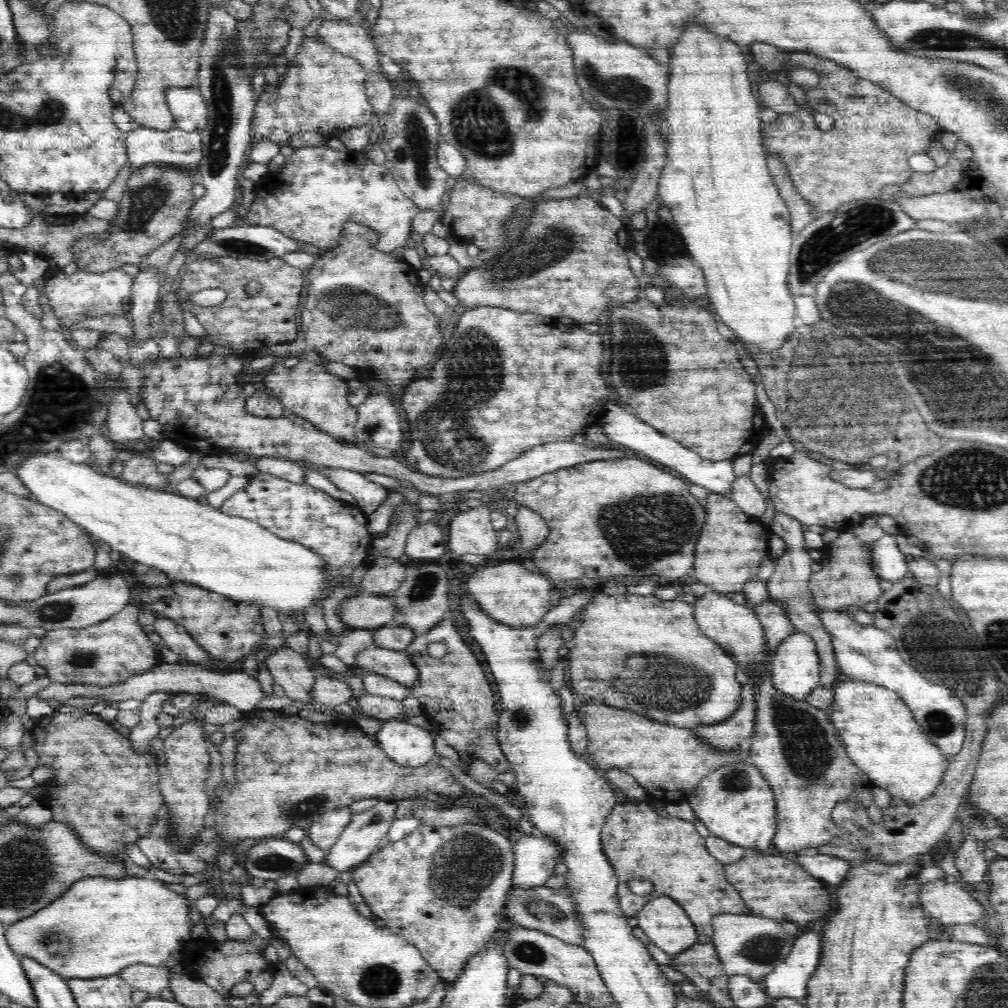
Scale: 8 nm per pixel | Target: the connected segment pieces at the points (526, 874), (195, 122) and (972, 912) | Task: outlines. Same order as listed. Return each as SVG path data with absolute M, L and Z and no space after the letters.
M538 832L523 835L513 846L515 865L513 868L512 888L545 887L546 882L554 876L554 868L562 862L558 859L558 846Z
M193 87L168 88L166 103L179 129L200 133L207 127L208 106L199 89Z
M935 879L921 887L920 905L928 916L936 918L938 925L982 924L986 908L955 881Z

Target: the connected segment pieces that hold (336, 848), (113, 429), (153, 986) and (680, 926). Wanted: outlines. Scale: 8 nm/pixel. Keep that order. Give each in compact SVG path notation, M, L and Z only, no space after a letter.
M380 799L375 807L370 808L360 814L354 814L348 822L346 828L338 836L338 840L325 852L324 861L331 870L344 872L351 871L359 864L366 862L368 857L380 848L380 842L384 839L390 827L396 819L397 804L396 802Z
M116 394L116 398L109 404L108 437L114 444L124 444L132 440L144 438L142 418L138 416L137 408L132 406L130 394Z
M144 963L126 966L119 972L119 975L135 990L148 992L154 997L158 997L162 990L170 986L170 974L166 967Z
M669 896L653 898L638 912L638 926L649 940L672 956L692 948L698 933L682 907Z

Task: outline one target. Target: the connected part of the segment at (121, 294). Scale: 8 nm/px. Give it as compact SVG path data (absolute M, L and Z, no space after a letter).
M122 269L106 272L104 275L92 275L86 272L76 272L66 276L58 272L50 280L46 280L44 288L40 290L46 297L52 312L59 322L58 333L62 333L66 324L86 322L90 318L101 316L121 316L130 319L129 311L124 308L123 302L133 301L133 283L135 276L130 276Z

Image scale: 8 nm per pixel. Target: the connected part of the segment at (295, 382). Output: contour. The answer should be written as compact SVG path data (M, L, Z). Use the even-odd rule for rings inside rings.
M300 362L291 368L285 365L274 364L266 374L261 387L272 390L272 394L279 398L284 408L292 410L298 417L312 422L312 426L322 428L331 438L346 438L356 443L356 424L360 414L352 406L348 406L348 388L344 379L330 376L324 372L320 364Z

